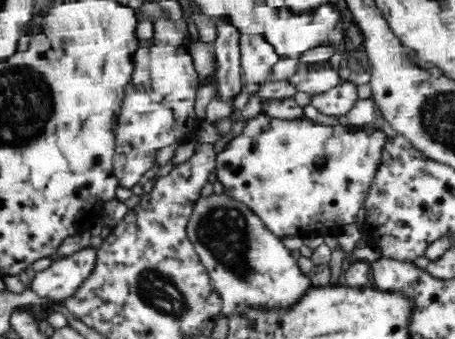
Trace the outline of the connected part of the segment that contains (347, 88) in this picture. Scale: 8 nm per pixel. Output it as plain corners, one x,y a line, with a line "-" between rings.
346,81
336,87
313,95
312,106
319,109
324,115
344,115
358,100
357,85

